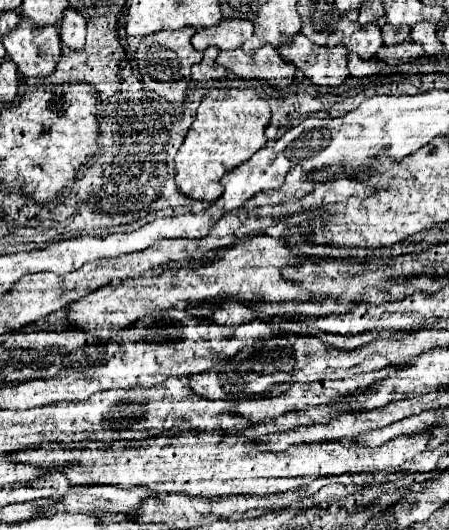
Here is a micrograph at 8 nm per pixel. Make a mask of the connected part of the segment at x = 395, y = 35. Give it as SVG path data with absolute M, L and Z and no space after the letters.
M377 21L377 25L381 27L383 31L383 39L385 39L385 45L397 45L401 41L405 41L409 37L409 27L391 27L387 21Z

